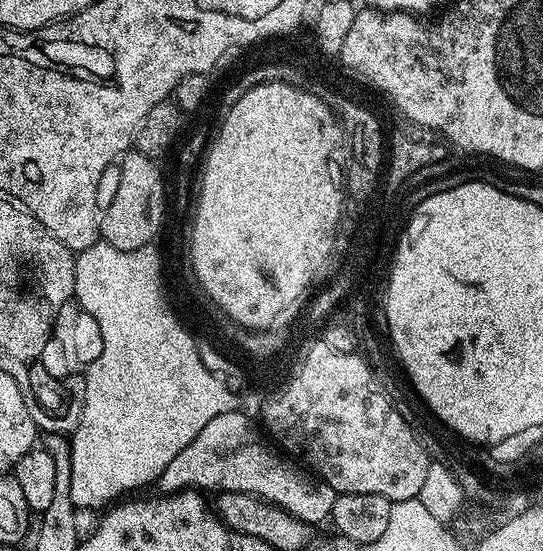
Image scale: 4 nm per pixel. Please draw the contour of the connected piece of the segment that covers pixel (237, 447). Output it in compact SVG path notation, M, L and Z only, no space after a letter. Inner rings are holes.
M240 411L218 414L218 418L206 422L198 438L166 466L158 481L159 491L164 494L185 490L203 490L208 494L248 492L269 504L277 504L304 524L319 526L324 519L327 521L338 495L335 490L319 478L299 476L283 455L265 450L263 440L261 429L251 415Z

